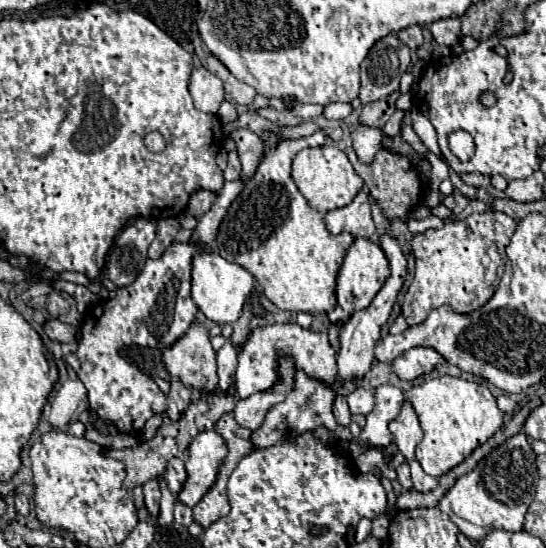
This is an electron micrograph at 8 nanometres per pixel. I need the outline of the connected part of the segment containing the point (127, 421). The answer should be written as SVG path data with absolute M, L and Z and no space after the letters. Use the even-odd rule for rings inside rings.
M195 243L169 245L161 255L161 259L147 259L143 271L129 287L117 289L113 299L105 301L105 305L101 305L97 311L93 309L93 313L87 317L83 325L83 335L79 339L77 349L77 357L81 361L79 379L89 391L91 411L95 411L101 419L113 423L121 433L137 437L143 425L153 415L161 415L167 409L167 397L157 387L157 383L141 383L141 377L135 377L135 373L127 373L127 359L121 353L123 349L135 345L135 335L139 335L141 323L147 323L149 311L155 307L157 295L169 287L171 287L169 291L173 291L171 295L175 295L171 345L187 333L197 313L197 305L191 299L191 259L197 253L201 253L201 249ZM127 377L135 379L129 379L127 383Z

